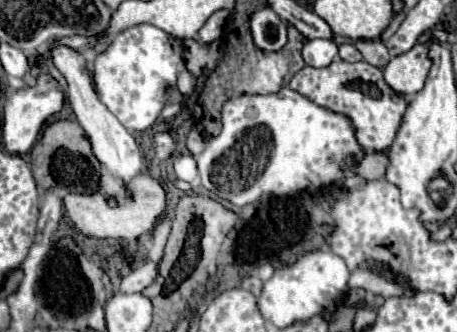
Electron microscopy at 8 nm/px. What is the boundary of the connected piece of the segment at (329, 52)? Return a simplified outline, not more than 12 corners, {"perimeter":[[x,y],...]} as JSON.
{"perimeter":[[329,39],[303,45],[305,65],[327,67],[337,57]]}

